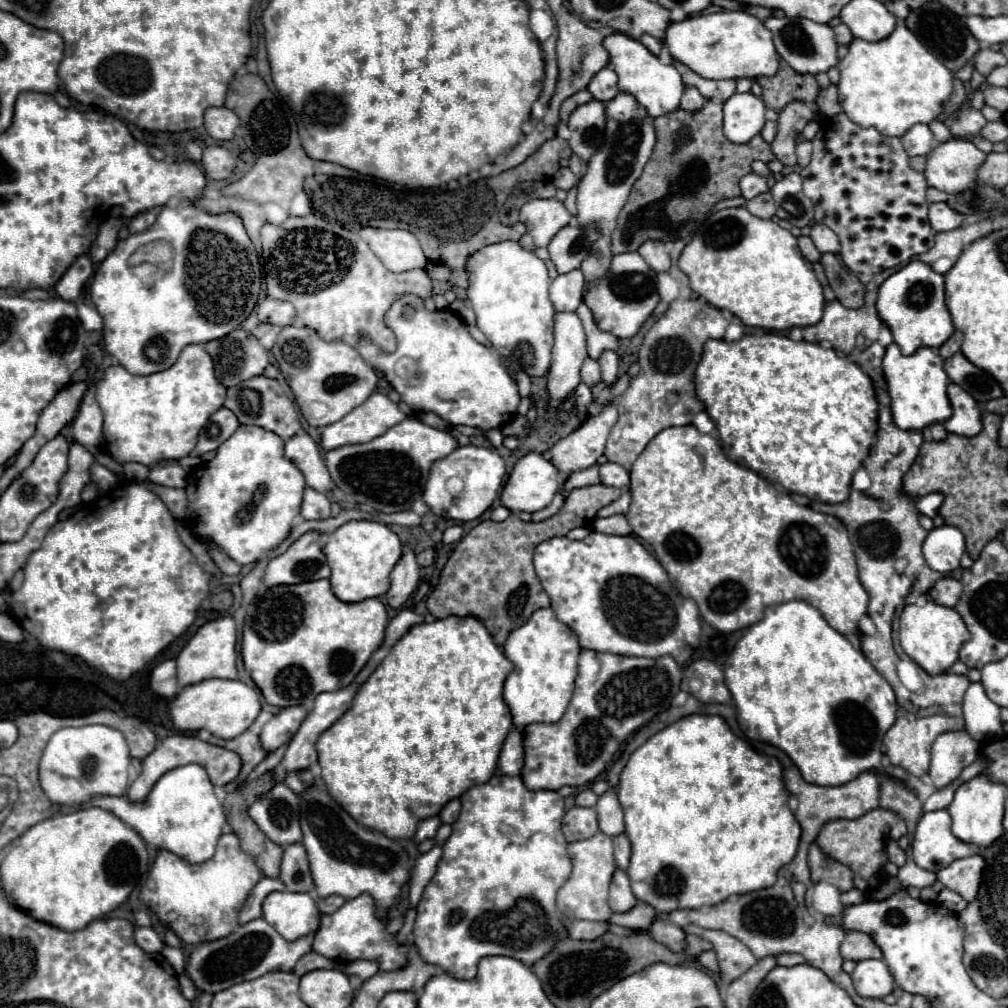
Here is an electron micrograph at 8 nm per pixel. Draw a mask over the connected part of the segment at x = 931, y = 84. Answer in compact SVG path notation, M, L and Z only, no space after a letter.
M899 22L891 36L879 40L879 42L867 42L855 38L849 44L847 56L837 64L841 80L837 84L839 88L839 102L843 106L843 112L857 122L859 126L873 126L881 130L885 136L903 136L913 124L929 124L935 120L943 104L949 100L953 92L953 82L951 82L951 72L919 42L919 38L903 24Z

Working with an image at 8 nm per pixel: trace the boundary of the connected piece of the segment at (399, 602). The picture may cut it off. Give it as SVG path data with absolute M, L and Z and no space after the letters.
M409 550L401 556L397 566L391 572L391 588L387 592L387 602L391 608L401 608L405 600L413 594L421 578L419 564L415 560L415 552Z

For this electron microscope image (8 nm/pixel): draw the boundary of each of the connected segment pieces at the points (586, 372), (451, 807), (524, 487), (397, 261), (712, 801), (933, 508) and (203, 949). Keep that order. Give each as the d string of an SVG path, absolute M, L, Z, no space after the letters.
M585 358L583 366L581 366L581 380L587 386L595 386L601 380L601 370L599 370L599 362L593 358Z
M451 800L451 802L449 802L449 804L447 804L443 810L441 810L441 814L439 814L441 822L443 822L443 824L453 824L453 822L457 820L459 808L461 808L459 800Z
M537 452L523 456L501 492L501 504L511 512L537 512L553 500L565 478Z
M365 228L363 238L387 270L407 272L427 266L427 258L421 252L419 240L407 230Z
M691 714L651 736L639 746L621 772L617 786L625 812L625 834L631 842L627 876L637 900L659 912L713 906L731 894L773 886L777 870L797 852L801 826L787 806L783 768L775 758L757 754L737 738L721 716Z
M929 492L929 494L921 496L921 498L915 502L917 510L919 510L921 514L929 516L929 518L935 518L935 516L937 516L941 504L943 504L943 494L941 494L941 492Z
M257 918L243 926L237 926L227 938L195 946L189 956L185 974L195 982L201 992L215 994L219 990L225 990L245 980L259 978L261 974L273 970L293 970L297 960L311 950L311 940L313 936L305 936L295 942L289 942L281 938L281 934L277 934L277 930L273 930L273 926L269 926L263 918Z

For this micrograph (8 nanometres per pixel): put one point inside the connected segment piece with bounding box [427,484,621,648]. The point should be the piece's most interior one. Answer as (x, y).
(490, 575)

